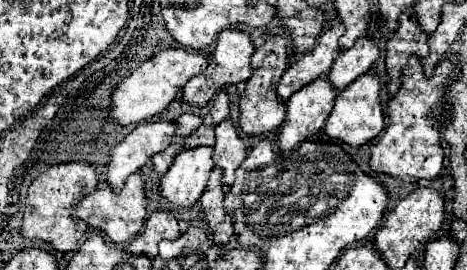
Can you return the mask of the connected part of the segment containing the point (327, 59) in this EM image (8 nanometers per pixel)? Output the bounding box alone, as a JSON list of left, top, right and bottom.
[278,23,344,99]

